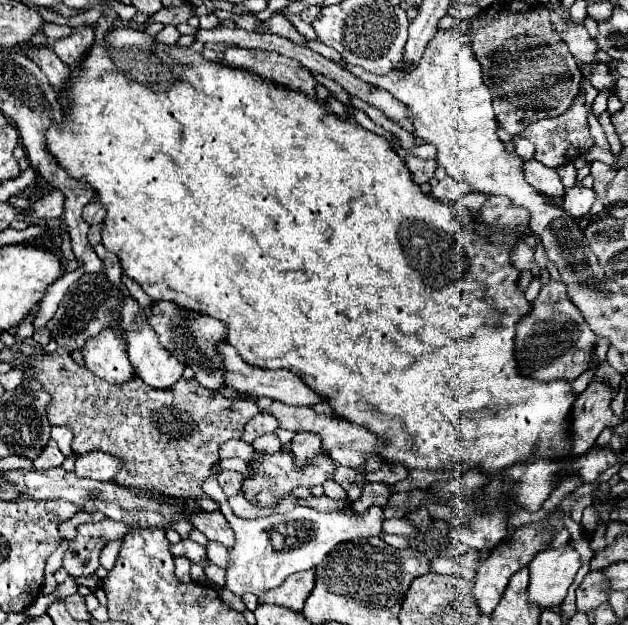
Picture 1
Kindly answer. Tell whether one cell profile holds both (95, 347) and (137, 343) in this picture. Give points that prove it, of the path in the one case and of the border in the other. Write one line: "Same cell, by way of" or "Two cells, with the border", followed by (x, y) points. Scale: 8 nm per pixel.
Two cells, with the border (126, 333), (127, 353), (130, 357), (130, 362), (134, 365), (135, 371), (137, 371), (138, 373), (138, 377)

